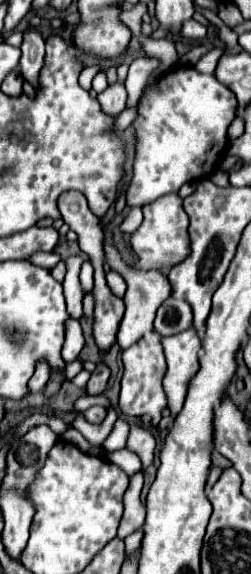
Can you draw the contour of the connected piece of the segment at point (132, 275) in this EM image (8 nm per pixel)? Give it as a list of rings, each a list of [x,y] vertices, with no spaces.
[[[105,229],[105,239],[103,239],[103,251],[105,251],[105,263],[109,265],[109,269],[117,271],[125,283],[127,283],[127,293],[125,293],[125,317],[119,325],[119,333],[117,333],[117,343],[121,349],[131,347],[133,343],[137,343],[153,325],[155,319],[155,311],[157,307],[171,297],[171,285],[169,279],[161,273],[161,271],[145,271],[141,267],[131,267],[123,261],[115,241],[113,241],[113,233],[109,229]]]

